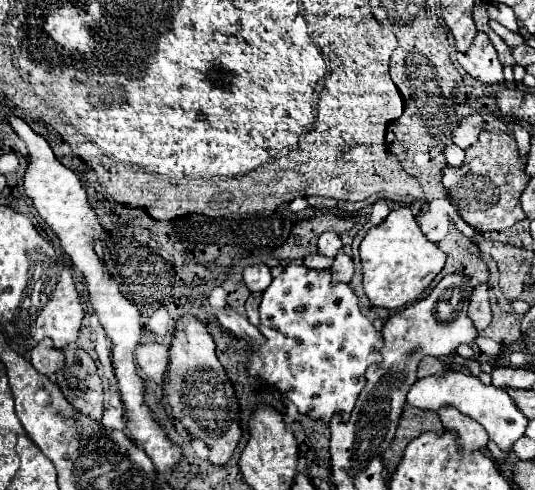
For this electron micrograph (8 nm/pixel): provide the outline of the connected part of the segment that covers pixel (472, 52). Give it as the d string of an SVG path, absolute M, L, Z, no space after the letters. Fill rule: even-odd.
M478 32L468 52L457 52L458 64L473 78L487 84L504 82L503 65L486 34Z

